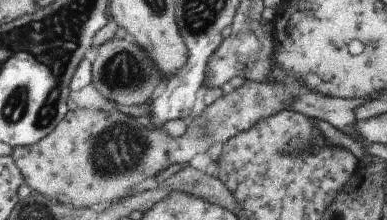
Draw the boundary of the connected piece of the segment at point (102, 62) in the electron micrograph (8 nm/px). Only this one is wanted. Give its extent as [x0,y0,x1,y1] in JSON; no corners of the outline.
[93,37,166,106]

